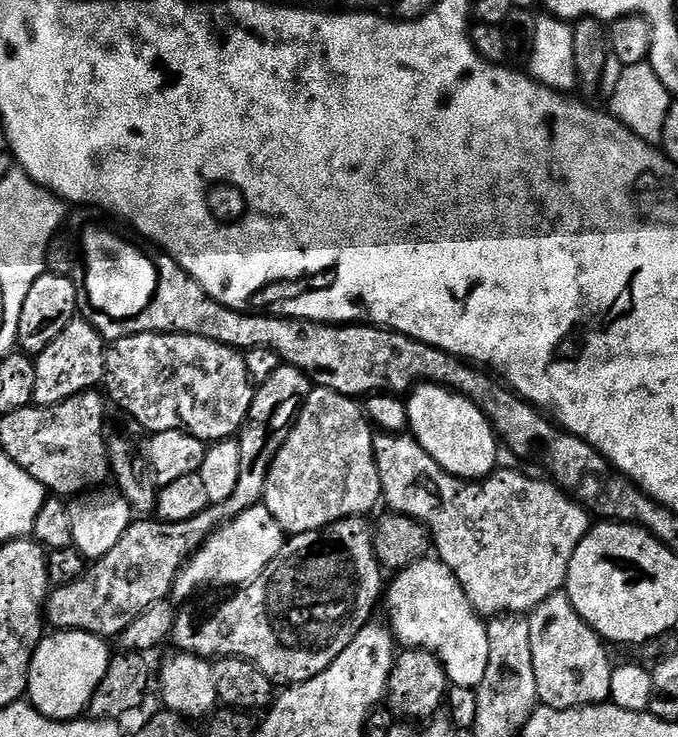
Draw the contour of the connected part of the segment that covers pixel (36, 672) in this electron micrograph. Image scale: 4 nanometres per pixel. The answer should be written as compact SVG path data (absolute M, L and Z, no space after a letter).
M53 631L45 635L36 647L36 653L32 655L30 670L28 671L28 691L27 699L32 707L39 710L44 716L51 720L74 720L77 719L87 709L88 703L92 700L94 690L106 678L110 651L103 639L98 636L91 636L89 632L61 632Z

